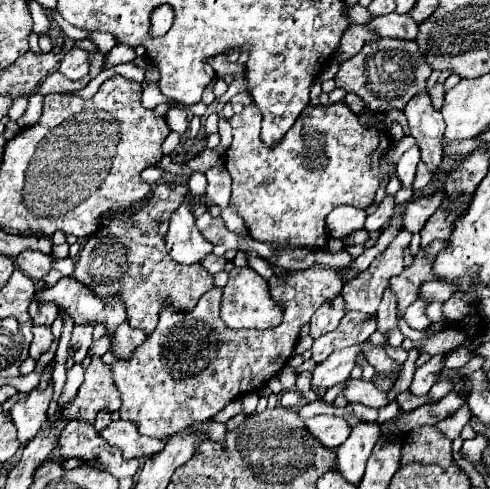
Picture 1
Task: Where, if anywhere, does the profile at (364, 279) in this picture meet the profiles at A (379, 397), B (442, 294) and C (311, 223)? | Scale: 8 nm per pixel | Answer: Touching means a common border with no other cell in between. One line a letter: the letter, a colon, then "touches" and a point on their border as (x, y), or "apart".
A: apart
B: apart
C: apart

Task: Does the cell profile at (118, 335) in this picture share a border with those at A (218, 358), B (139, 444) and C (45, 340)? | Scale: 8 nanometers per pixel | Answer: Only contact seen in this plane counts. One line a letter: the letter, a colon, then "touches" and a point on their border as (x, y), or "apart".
A: touches (134, 349)
B: apart
C: apart

